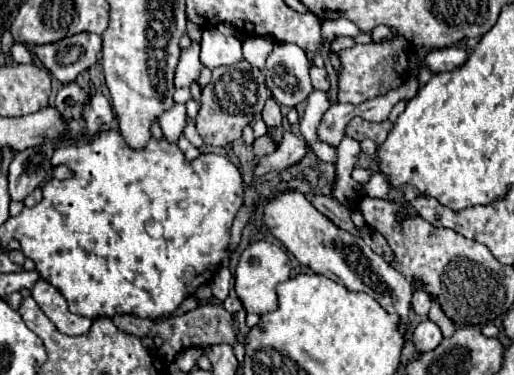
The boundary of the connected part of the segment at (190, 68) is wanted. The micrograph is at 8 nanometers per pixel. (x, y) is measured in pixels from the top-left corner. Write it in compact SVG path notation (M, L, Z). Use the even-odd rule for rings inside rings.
M192 43L188 49L182 49L180 61L176 65L176 75L174 75L176 89L182 85L190 85L192 81L198 79L200 69L202 69L198 53L200 53L200 43Z

